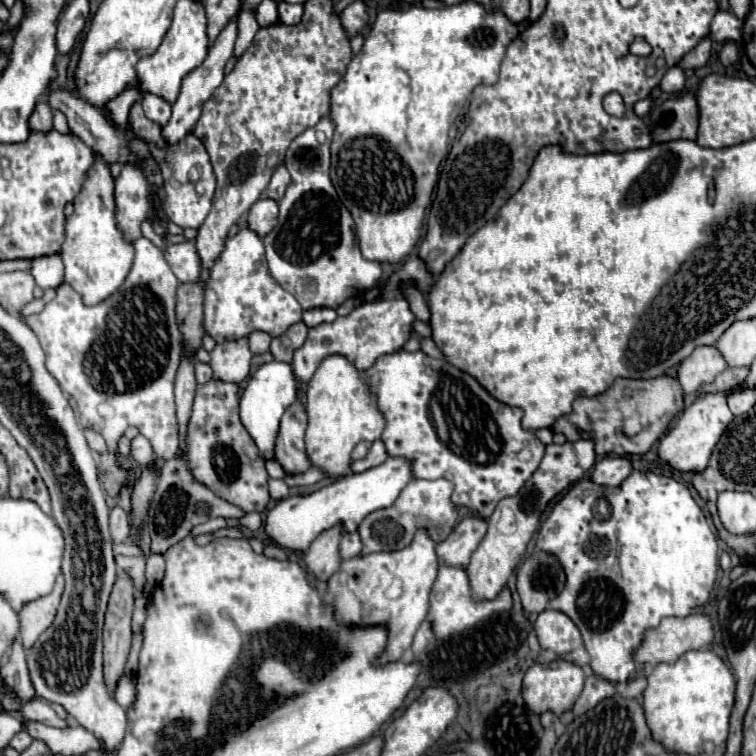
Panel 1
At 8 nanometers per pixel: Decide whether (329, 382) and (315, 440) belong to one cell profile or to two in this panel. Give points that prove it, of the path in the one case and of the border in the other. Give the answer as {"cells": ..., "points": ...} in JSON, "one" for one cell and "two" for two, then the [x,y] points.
{"cells":"one","points":[[337,405]]}

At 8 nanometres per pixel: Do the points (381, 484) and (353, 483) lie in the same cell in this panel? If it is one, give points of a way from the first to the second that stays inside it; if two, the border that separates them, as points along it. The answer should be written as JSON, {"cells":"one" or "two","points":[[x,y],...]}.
{"cells":"one","points":[[367,488]]}

